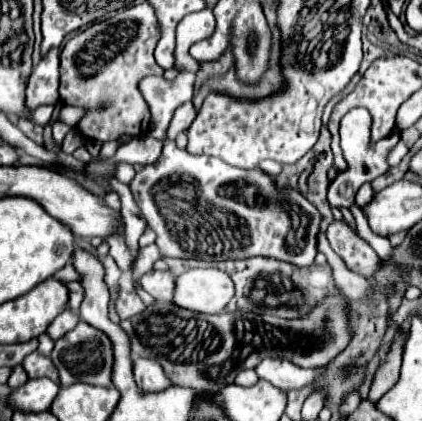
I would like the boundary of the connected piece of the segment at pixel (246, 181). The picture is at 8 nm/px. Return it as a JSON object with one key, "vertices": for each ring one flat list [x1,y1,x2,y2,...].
{"vertices":[[178,73,178,77,174,81,166,81,164,77,146,77,140,81,140,91,146,99,146,103,150,105,152,129,150,129,150,135,156,137,158,141,162,141,162,153,158,157,156,163,152,165,146,165,142,171,136,173,136,177,130,181,130,189,132,189,132,195,142,211,142,215,146,217,148,225,154,229,156,233,156,245,162,253,162,257,182,257,182,259,202,259,202,261,228,261,228,259,250,259,250,257,274,257,278,261,286,261,286,263,292,263,292,265,298,265,298,267,306,267,306,265,312,265,314,263,314,257,316,257,316,235,318,235,318,229,320,229,320,213,316,211,316,207,294,187,278,187,278,183,274,181,274,177,270,177,268,173,264,173,262,169,238,169,238,167,230,167,226,165,222,159,216,159,216,157,196,157,196,155,190,155,188,151,182,151,176,147,174,141,168,139,168,125,172,121,172,115,176,111,176,107,180,107,182,103,190,101,192,95,194,95,194,73]]}

